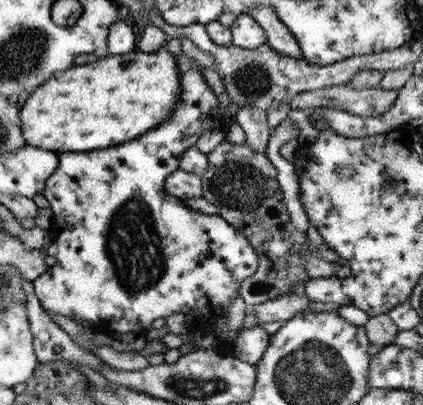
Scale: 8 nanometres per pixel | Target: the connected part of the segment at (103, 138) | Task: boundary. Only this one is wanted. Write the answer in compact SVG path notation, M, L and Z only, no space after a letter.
M166 36L158 50L153 53L141 52L141 50L136 49L133 52L127 52L121 55L106 54L102 57L99 56L99 58L90 64L71 66L66 70L55 72L50 78L47 78L45 82L39 84L27 96L25 101L23 101L23 104L18 109L20 134L22 135L23 141L27 146L40 147L41 149L55 151L57 153L65 151L82 152L119 145L121 142L126 142L131 138L138 138L139 135L145 133L147 130L150 130L153 126L158 126L158 123L161 123L163 120L168 118L172 107L178 100L178 93L180 92L180 83L176 63L174 62L174 57L167 51L166 48L166 42L169 40L169 38L170 37Z

